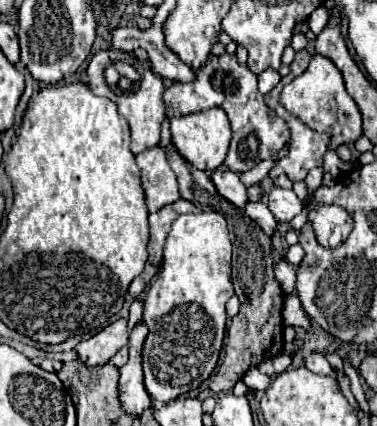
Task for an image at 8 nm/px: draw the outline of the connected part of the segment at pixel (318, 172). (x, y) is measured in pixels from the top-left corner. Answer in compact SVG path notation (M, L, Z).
M321 167L311 169L311 171L307 173L305 185L307 185L307 191L309 191L309 193L313 193L315 189L319 189L319 187L321 187L321 177L323 177L323 169L321 169Z

